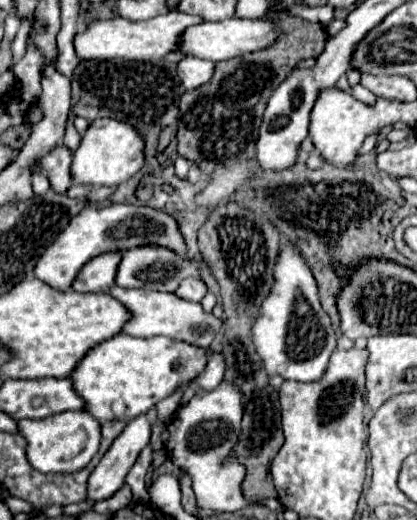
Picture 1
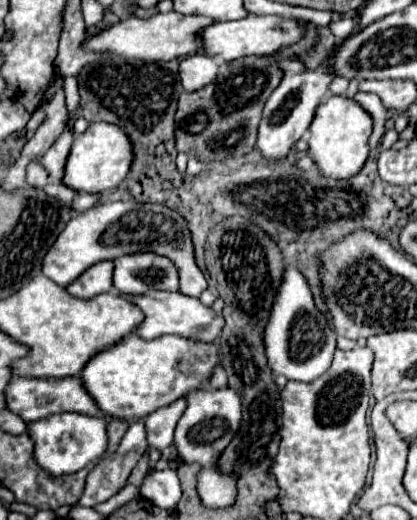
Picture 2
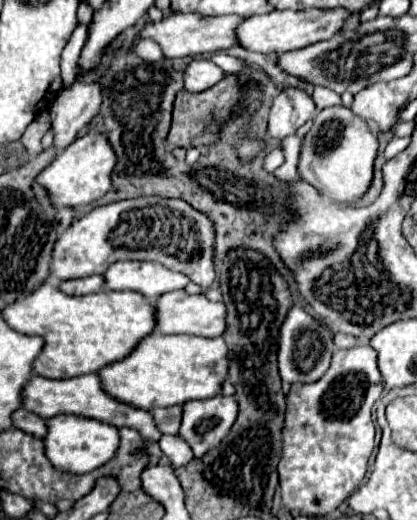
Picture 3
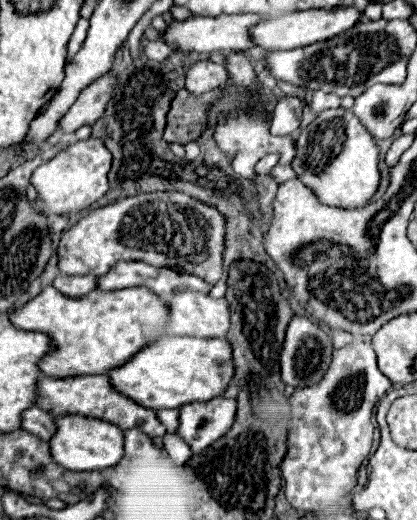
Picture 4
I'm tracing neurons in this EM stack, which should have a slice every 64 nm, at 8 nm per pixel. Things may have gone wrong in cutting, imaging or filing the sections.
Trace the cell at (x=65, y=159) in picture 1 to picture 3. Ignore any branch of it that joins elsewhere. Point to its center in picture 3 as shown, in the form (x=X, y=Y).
(x=73, y=108)

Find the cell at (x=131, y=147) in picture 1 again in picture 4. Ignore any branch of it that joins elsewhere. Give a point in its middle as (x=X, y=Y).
(x=74, y=180)

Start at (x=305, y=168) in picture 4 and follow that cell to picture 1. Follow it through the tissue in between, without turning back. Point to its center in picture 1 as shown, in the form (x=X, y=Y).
(x=339, y=124)

